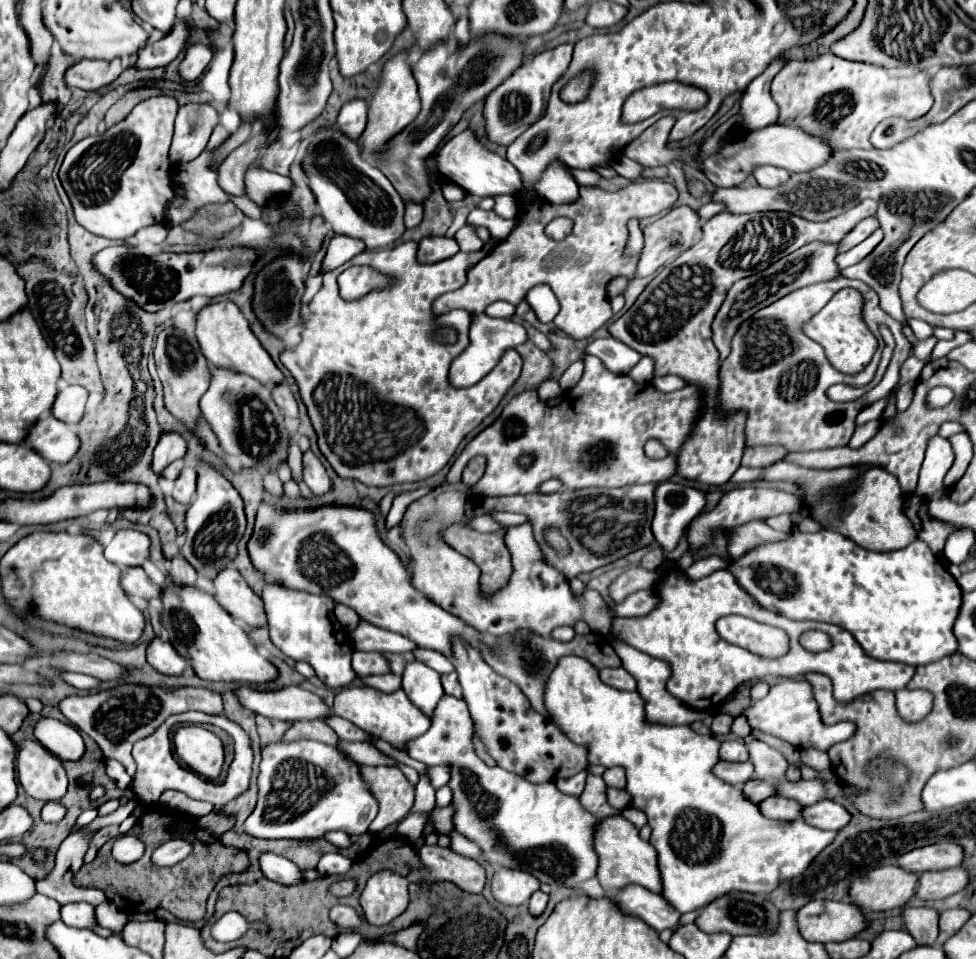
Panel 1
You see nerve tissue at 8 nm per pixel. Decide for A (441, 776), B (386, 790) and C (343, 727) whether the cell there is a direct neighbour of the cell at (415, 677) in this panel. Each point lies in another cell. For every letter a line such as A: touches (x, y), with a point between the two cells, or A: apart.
A: apart
B: apart
C: apart

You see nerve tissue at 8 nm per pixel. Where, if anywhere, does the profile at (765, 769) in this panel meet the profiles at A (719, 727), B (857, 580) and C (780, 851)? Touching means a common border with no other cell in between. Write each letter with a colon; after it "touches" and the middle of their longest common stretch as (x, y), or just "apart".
A: apart
B: apart
C: apart

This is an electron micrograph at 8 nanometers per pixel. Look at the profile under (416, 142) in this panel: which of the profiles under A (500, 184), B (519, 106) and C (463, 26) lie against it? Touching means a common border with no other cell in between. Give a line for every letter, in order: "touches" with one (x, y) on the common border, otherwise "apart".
A: touches (438, 147)
B: touches (503, 81)
C: touches (459, 44)

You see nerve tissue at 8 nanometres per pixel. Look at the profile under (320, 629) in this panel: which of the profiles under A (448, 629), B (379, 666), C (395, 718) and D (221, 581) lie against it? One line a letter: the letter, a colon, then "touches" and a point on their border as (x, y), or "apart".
A: touches (304, 591)
B: touches (352, 666)
C: touches (345, 686)
D: touches (264, 611)

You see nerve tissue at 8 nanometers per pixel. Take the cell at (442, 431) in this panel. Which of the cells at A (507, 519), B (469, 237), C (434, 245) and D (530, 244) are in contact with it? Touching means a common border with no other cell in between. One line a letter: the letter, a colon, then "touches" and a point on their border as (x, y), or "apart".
A: apart
B: touches (472, 251)
C: touches (431, 262)
D: touches (454, 290)

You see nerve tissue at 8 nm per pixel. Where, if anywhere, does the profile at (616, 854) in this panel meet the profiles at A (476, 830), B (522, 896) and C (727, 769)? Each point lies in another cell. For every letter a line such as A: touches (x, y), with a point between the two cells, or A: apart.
A: touches (595, 849)
B: apart
C: apart

